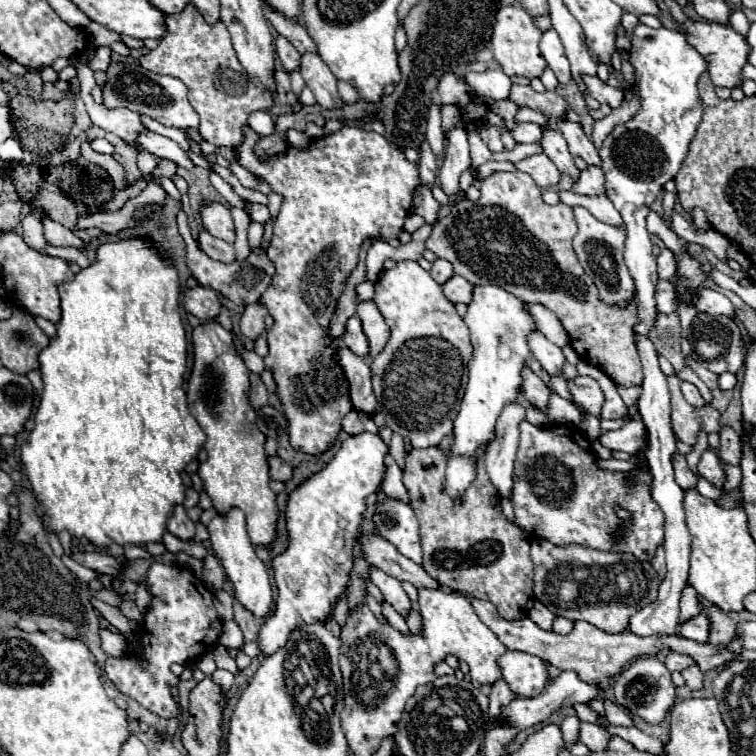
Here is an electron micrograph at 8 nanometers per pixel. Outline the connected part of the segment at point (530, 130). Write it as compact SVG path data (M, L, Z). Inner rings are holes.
M515 123L515 127L511 129L511 135L517 143L537 143L543 137L545 127L537 125L537 123Z

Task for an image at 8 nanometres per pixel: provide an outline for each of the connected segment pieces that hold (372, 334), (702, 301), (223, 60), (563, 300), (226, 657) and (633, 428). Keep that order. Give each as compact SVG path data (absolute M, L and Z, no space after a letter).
M373 299L361 301L357 305L357 317L361 319L365 335L369 339L371 357L375 357L377 353L381 353L387 339L391 337L391 329L385 323L385 319L383 319L383 315L381 315L381 311L379 311L379 307L377 307L377 303Z
M707 287L697 289L697 309L705 311L705 313L711 313L711 315L729 315L729 317L733 317L731 301L723 293L707 289Z
M191 3L181 13L167 17L165 37L159 41L157 49L141 57L141 67L153 73L177 77L189 85L189 101L201 117L199 133L205 141L217 147L237 147L243 141L243 127L249 125L249 115L257 109L269 111L273 103L271 93L257 89L253 81L249 81L249 75L233 51L225 25L221 25L221 21L209 25Z
M513 171L513 173L489 175L481 183L481 197L477 201L461 201L447 217L437 221L429 239L425 241L425 247L431 249L437 257L453 263L455 273L465 277L473 285L491 283L521 297L527 303L539 303L551 309L563 323L565 331L571 337L571 345L581 359L587 359L591 365L603 369L617 385L623 387L641 385L643 371L633 337L633 325L637 323L637 303L633 301L625 309L613 309L609 305L601 305L593 279L583 271L573 251L571 241L575 233L577 233L577 223L573 217L573 209L567 205L555 205L555 207L547 205L535 181L523 171Z
M217 645L217 647L213 649L213 655L215 655L215 663L217 663L219 669L227 669L227 671L231 671L233 675L239 673L239 669L237 669L237 665L235 665L235 659L227 653L227 649L225 649L223 645Z
M635 419L625 423L617 431L605 431L599 437L599 441L613 451L625 451L629 455L637 455L647 447L647 427L643 421Z

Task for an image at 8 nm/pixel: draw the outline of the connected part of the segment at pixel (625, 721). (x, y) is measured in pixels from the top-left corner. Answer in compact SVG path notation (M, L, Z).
M611 701L605 703L605 717L611 725L621 725L621 727L633 725L633 717L629 717L629 713L625 713L625 709L621 709L619 705L615 705Z

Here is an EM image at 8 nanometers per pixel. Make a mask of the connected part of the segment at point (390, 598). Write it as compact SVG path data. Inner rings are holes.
M373 567L371 569L371 581L381 589L387 603L391 603L403 617L409 617L411 601L409 601L407 593L403 591L403 587L401 587L401 583L397 579L393 579L387 573L381 573L381 569Z

